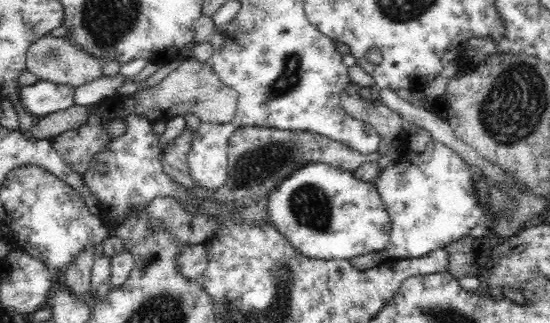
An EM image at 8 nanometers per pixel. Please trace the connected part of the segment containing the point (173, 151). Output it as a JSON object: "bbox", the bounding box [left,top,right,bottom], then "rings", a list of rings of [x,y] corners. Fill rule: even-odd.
{"bbox":[161,128,192,187],"rings":[[[184,128],[180,135],[167,143],[161,152],[163,171],[180,186],[186,187],[186,156],[188,143],[192,142],[192,130]]]}

